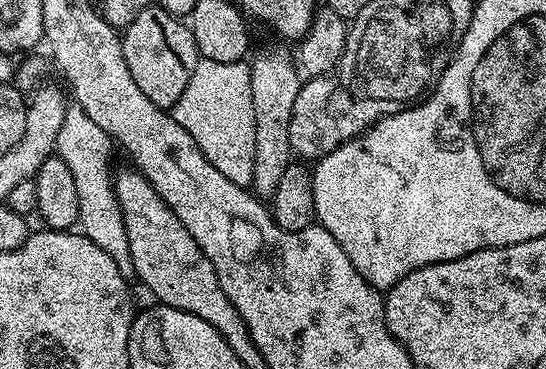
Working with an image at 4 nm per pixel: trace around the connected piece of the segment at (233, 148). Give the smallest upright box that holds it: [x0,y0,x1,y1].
[175,59,253,185]

